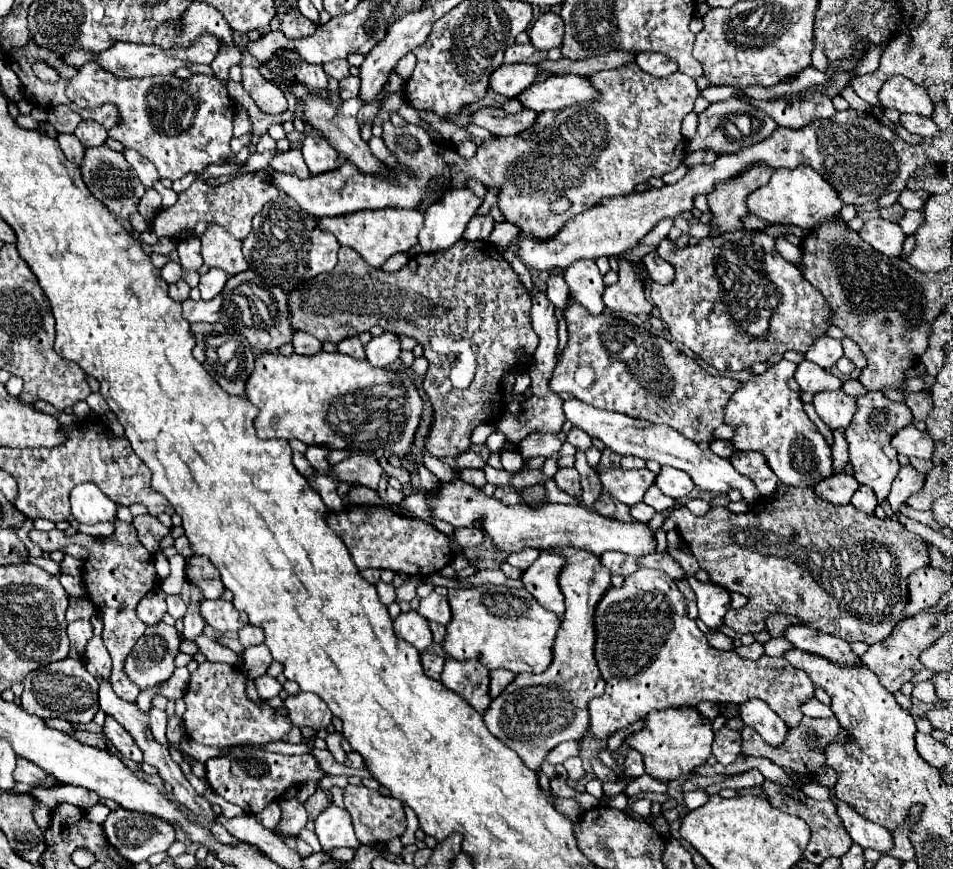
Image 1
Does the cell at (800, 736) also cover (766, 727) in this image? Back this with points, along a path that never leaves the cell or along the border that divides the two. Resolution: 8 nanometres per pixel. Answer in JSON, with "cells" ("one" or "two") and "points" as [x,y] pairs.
{"cells":"two","points":[[745,726],[755,729],[768,744],[774,746],[779,746],[783,744],[783,741],[786,741],[788,728]]}

